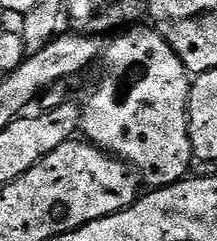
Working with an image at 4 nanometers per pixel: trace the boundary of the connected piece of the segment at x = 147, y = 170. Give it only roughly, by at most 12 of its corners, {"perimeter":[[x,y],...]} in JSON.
{"perimeter":[[162,34],[107,42],[80,129],[145,186],[194,165],[192,81]]}

